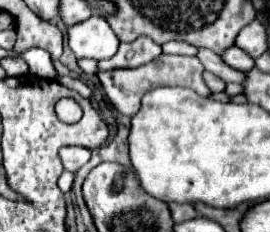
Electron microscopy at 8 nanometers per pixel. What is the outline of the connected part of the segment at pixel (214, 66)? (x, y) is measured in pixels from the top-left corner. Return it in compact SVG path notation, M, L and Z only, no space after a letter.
M200 48L198 50L198 60L204 64L204 68L216 76L220 76L222 80L226 82L236 82L236 84L244 84L246 80L246 72L240 72L240 70L234 70L230 68L228 64L224 64L224 60L212 52L212 50L206 50L206 48Z

